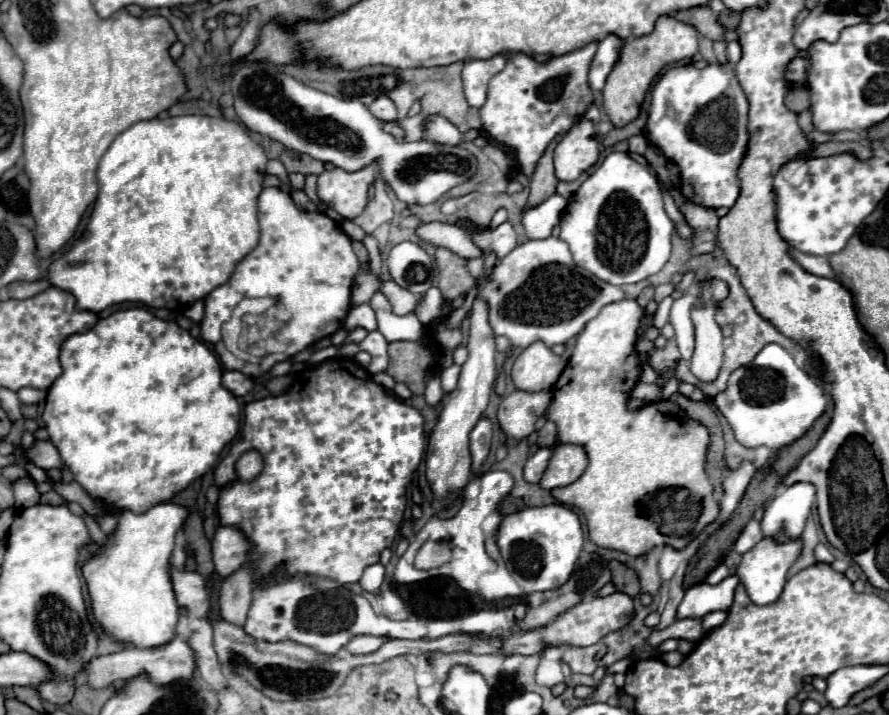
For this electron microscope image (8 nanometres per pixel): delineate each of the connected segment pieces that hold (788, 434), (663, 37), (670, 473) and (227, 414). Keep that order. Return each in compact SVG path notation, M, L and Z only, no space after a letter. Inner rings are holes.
M768 344L750 364L734 370L728 378L726 390L718 392L712 398L708 398L694 384L686 382L680 384L680 392L684 396L690 396L692 400L714 402L714 406L730 422L740 444L748 448L768 446L772 450L798 440L814 424L814 420L824 414L828 404L828 398L820 384L802 368L798 368L794 358L778 344Z
M660 16L656 20L656 28L652 34L626 40L620 46L618 60L616 60L612 72L608 74L606 86L602 90L604 108L606 108L606 114L610 116L612 124L618 128L618 126L632 122L638 116L640 104L642 104L644 94L650 88L654 76L666 64L672 64L682 58L692 58L696 54L696 50L698 50L698 32L690 24L680 22L674 16Z
M620 300L604 306L594 320L590 320L584 330L576 338L576 346L572 350L570 362L560 374L558 382L552 388L552 402L546 410L546 418L556 424L558 444L576 444L582 446L588 456L588 466L584 474L562 488L550 490L550 494L560 504L576 506L588 522L588 538L608 550L618 550L628 556L642 556L656 546L672 546L674 550L684 550L690 538L672 538L664 536L656 530L656 526L638 514L636 502L648 492L656 492L660 488L684 486L692 494L700 496L704 506L694 534L700 534L708 524L712 524L720 514L720 504L714 498L712 484L706 474L706 450L710 444L708 428L680 410L672 400L658 400L644 404L640 410L628 410L628 398L636 382L640 380L640 356L636 352L636 334L640 328L642 308L636 300Z
M132 308L132 310L120 310L110 314L108 318L98 320L94 328L90 328L84 334L72 334L60 348L60 364L62 374L54 380L54 384L48 390L46 406L44 406L44 426L50 434L52 444L58 448L60 458L74 474L74 480L84 488L84 492L104 502L110 508L116 510L134 510L136 514L148 512L152 506L168 502L174 494L184 490L190 482L204 476L210 468L216 466L222 448L232 442L232 438L238 434L240 428L240 414L238 414L238 402L236 396L222 386L222 366L216 360L216 356L196 338L192 338L184 328L180 328L172 320L160 320L154 314L150 314L144 308Z

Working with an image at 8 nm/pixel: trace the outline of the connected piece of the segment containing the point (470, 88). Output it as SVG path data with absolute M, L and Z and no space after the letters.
M494 56L488 60L468 60L462 72L464 92L470 106L480 108L486 102L488 82L506 66L506 56Z

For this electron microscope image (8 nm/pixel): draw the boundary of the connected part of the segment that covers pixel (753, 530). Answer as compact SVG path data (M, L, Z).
M750 520L750 522L746 524L746 528L742 530L740 538L736 540L734 550L736 550L738 554L746 554L746 552L752 550L760 540L762 540L762 528L760 528L760 522Z

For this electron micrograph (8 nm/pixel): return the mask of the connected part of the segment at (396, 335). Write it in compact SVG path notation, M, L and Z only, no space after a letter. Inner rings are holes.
M376 292L370 302L372 310L376 312L376 322L378 322L378 332L386 338L386 342L400 342L400 340L422 340L426 342L428 336L416 318L416 314L406 314L398 316L390 310L390 302L382 292Z

